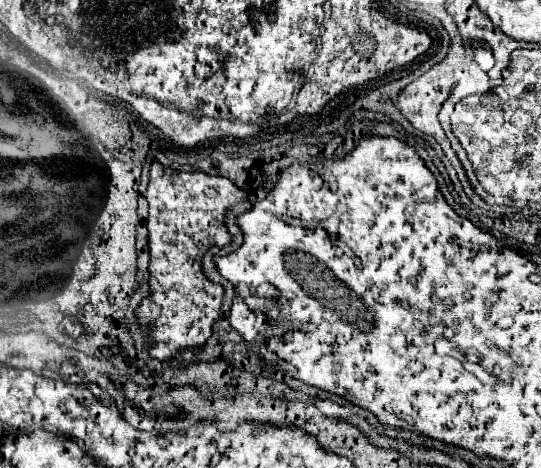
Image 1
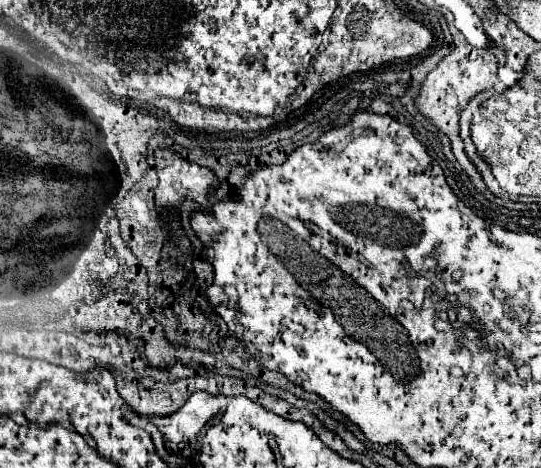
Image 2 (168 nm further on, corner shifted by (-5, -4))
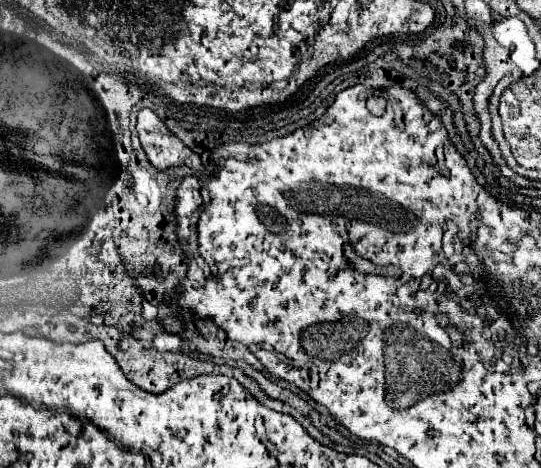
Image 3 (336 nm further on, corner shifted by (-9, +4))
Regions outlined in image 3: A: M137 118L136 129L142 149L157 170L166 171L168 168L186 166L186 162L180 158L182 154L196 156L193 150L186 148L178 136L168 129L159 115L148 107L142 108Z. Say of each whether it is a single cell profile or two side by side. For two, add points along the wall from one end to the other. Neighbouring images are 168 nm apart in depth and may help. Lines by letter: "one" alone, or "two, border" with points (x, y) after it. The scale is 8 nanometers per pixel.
A: one

